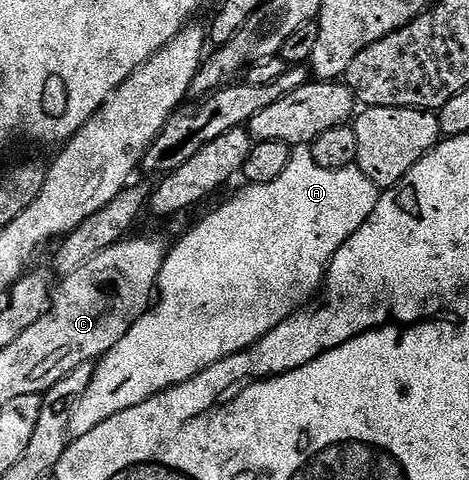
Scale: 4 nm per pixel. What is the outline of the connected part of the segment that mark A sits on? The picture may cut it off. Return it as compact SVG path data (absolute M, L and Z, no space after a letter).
M305 145L293 148L291 161L287 161L287 169L283 169L283 173L279 173L279 177L275 177L275 181L255 183L244 189L246 191L241 191L234 199L227 200L218 211L211 212L198 227L191 228L177 244L173 243L168 248L168 255L162 265L162 271L158 275L155 302L151 309L143 313L127 329L126 335L114 348L96 360L87 391L83 393L83 397L79 397L75 409L71 409L71 417L69 418L70 440L87 437L87 433L91 433L91 429L95 429L95 425L103 425L103 421L115 417L115 413L123 413L123 409L131 409L135 405L141 405L152 395L157 395L160 391L167 390L168 387L177 387L180 383L186 383L203 369L207 369L235 353L247 350L252 343L257 343L267 333L271 333L271 329L275 329L275 325L282 323L288 315L301 310L322 290L325 272L333 260L333 254L365 224L367 217L371 217L379 198L379 188L358 167L354 165L343 169L323 169L319 165L315 165L312 150Z

